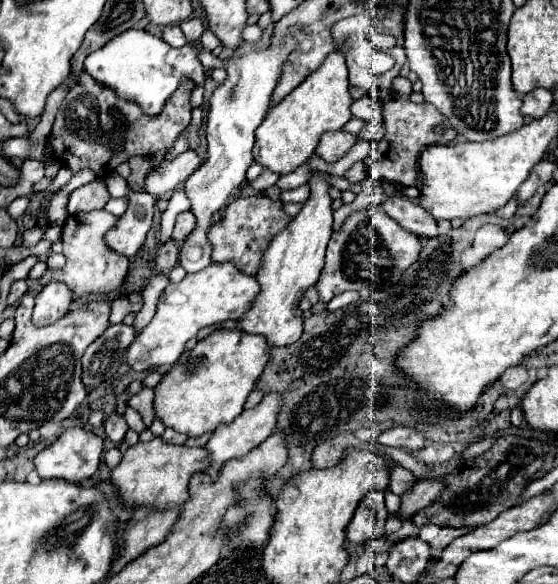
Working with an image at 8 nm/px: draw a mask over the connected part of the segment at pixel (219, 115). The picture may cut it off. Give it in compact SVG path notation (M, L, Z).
M285 36L279 46L267 46L229 60L217 58L217 66L227 70L227 80L219 88L215 88L209 98L209 114L205 128L209 142L207 160L185 182L185 192L191 200L191 212L197 218L197 226L193 228L189 238L185 238L179 254L179 264L187 272L199 272L211 264L211 244L207 240L209 228L213 224L211 216L215 210L221 210L223 204L227 204L229 194L239 188L239 184L245 180L247 168L253 164L251 148L255 142L255 130L267 116L271 94L279 82L281 68L293 48L297 48L297 42L291 36Z

